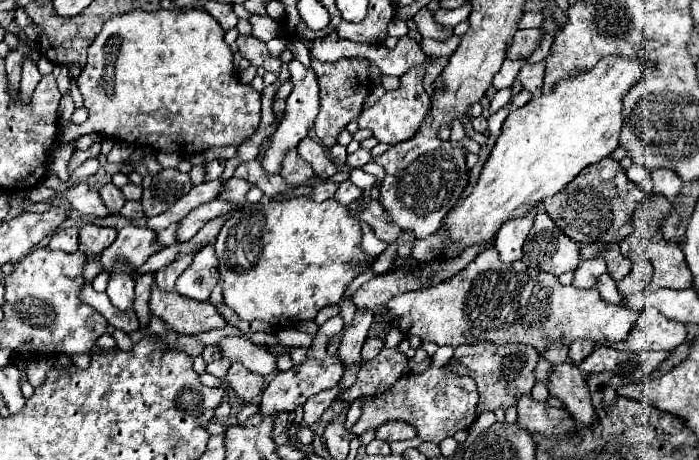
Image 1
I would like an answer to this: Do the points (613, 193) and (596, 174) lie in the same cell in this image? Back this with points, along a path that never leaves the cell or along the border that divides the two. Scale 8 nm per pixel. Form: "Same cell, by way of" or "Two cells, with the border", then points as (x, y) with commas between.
Same cell, by way of (600, 186)

